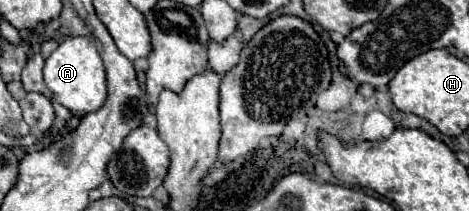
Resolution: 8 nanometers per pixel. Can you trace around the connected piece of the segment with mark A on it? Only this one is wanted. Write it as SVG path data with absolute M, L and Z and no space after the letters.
M83 36L65 38L57 50L51 52L51 56L45 60L43 68L45 84L51 92L51 98L59 104L63 104L71 114L83 116L89 112L99 110L105 104L107 88L105 88L105 68L101 62L101 56L95 48L95 42Z

